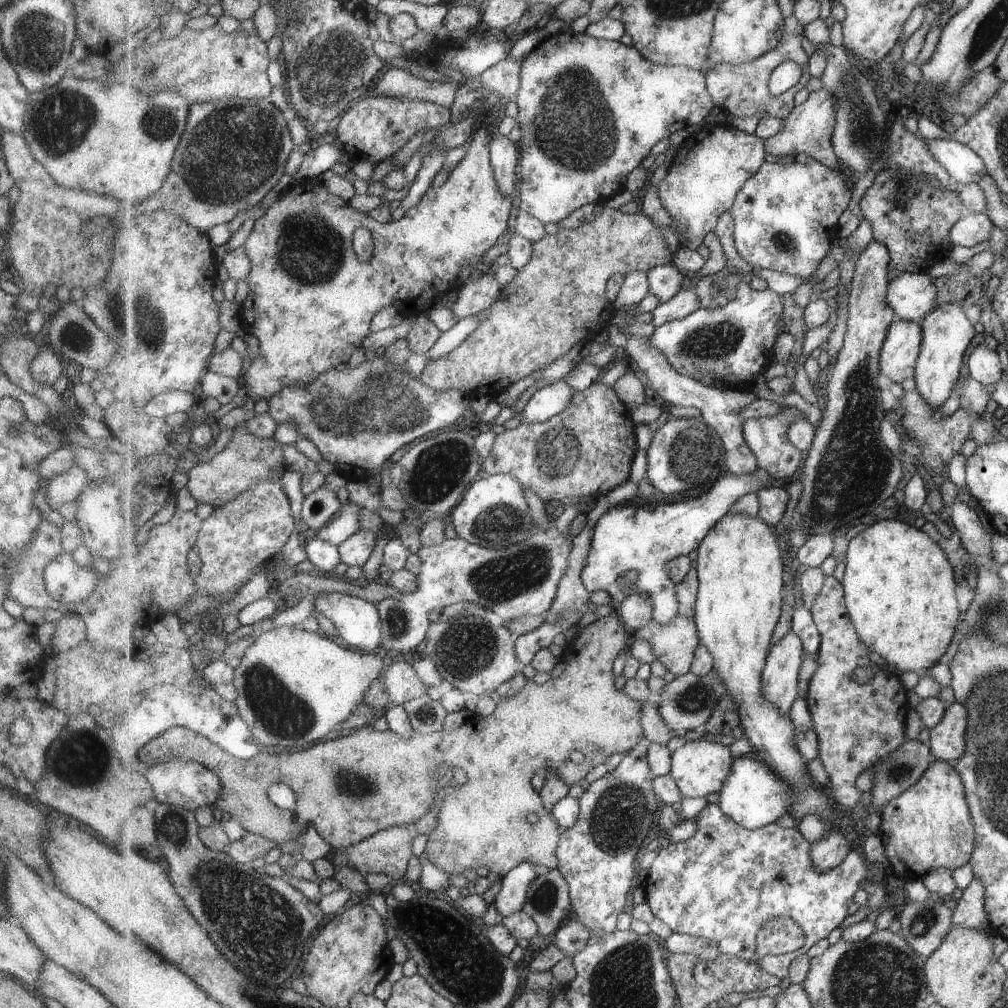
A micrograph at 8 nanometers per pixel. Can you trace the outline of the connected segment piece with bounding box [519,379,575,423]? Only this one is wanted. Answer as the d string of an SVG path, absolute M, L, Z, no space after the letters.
M561 379L537 391L527 402L519 418L524 423L547 421L563 413L570 404L575 391Z

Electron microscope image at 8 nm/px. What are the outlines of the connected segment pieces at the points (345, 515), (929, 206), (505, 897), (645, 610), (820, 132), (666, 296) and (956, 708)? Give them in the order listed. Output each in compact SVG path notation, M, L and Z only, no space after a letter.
M350 502L342 506L341 514L338 518L331 521L329 525L321 528L314 535L324 539L339 548L352 536L359 531L359 507Z
M889 169L879 171L873 184L866 190L860 201L860 210L866 220L871 222L874 241L883 244L890 253L889 281L896 280L904 273L927 273L927 268L936 262L945 260L952 248L949 234L951 228L964 218L964 203L957 191L951 191L941 184L933 186L925 175L899 171L893 174Z
M522 863L501 878L493 904L503 918L511 914L522 912L526 904L527 894L533 880L538 878L532 863Z
M634 593L620 606L619 614L628 632L634 637L637 630L654 618L654 605L647 593Z
M825 88L810 94L810 97L801 105L796 106L792 114L784 120L783 129L772 138L764 142L765 154L773 156L795 156L805 153L815 161L825 164L828 168L843 170L841 162L835 153L832 144L832 135L836 126L836 107L832 93Z
M660 265L648 271L650 290L663 303L675 297L683 288L683 274L674 265Z
M963 703L948 705L944 717L930 730L929 745L936 760L955 764L964 756L968 719Z

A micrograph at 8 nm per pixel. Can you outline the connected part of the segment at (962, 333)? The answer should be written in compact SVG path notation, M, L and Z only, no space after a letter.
M961 300L955 303L945 303L930 313L922 323L924 342L921 346L920 358L916 365L916 390L933 409L940 409L951 396L959 380L959 372L963 368L965 350L971 346L975 338L975 326L969 322Z

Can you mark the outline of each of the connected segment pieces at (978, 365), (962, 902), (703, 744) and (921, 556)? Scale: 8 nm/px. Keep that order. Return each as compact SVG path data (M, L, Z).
M983 342L974 348L966 365L970 370L970 376L985 387L996 385L1004 376L1005 368L999 360L999 354Z
M976 877L958 900L952 920L956 926L991 930L989 914L985 909L985 888Z
M705 736L693 742L687 742L672 753L672 770L670 776L677 782L678 788L685 797L703 797L719 793L729 777L733 754L727 745L723 745Z
M883 520L849 540L845 562L842 584L848 614L857 635L872 652L893 664L900 673L910 671L920 675L946 658L958 634L963 614L957 602L958 581L952 563L933 538L907 522Z

